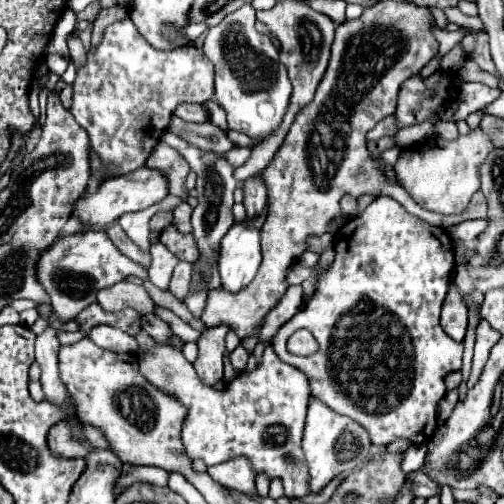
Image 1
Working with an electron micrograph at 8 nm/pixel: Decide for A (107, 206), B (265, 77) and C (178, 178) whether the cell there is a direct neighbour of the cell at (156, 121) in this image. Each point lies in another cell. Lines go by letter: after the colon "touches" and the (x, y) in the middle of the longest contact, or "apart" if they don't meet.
A: touches (116, 176)
B: touches (213, 70)
C: touches (151, 152)

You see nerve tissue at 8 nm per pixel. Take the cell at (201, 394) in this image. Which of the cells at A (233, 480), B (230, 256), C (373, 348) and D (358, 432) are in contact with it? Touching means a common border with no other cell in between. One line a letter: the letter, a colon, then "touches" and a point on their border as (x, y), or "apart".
A: touches (236, 458)
B: apart
C: touches (294, 368)
D: touches (302, 450)

